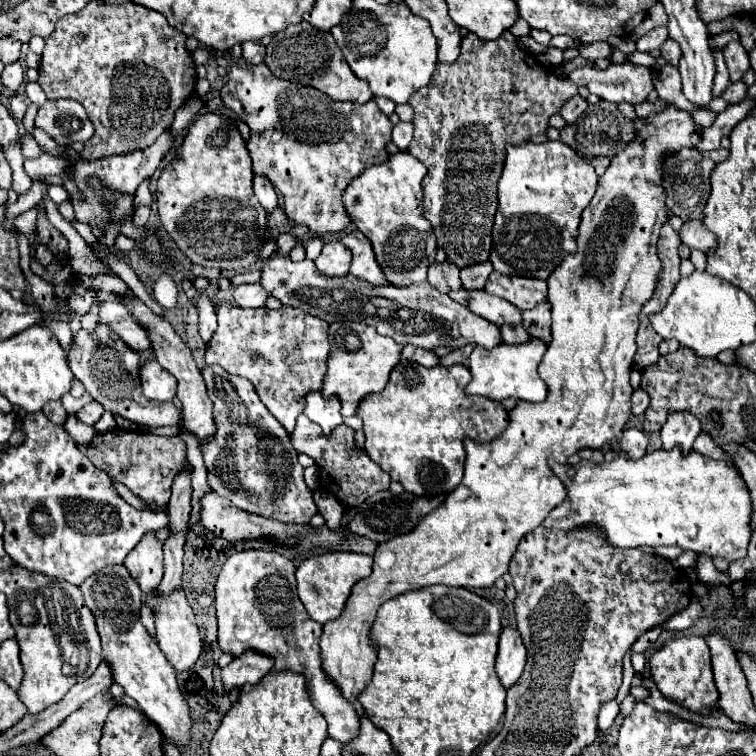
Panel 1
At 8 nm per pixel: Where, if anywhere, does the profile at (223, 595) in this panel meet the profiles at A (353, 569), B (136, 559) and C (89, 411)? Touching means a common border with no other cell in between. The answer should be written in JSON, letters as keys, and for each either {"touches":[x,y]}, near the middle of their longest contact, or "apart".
{"A":{"touches":[301,601]},"B":"apart","C":"apart"}

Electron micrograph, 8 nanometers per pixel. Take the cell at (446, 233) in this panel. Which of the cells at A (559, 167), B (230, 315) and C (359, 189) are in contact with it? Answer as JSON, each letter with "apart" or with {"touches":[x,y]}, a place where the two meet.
{"A":{"touches":[497,202]},"B":"apart","C":{"touches":[422,195]}}

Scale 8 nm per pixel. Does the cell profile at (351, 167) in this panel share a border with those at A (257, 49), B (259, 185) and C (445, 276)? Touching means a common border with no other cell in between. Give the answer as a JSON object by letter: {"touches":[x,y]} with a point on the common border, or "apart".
{"A":{"touches":[251,63]},"B":{"touches":[270,183]},"C":"apart"}

